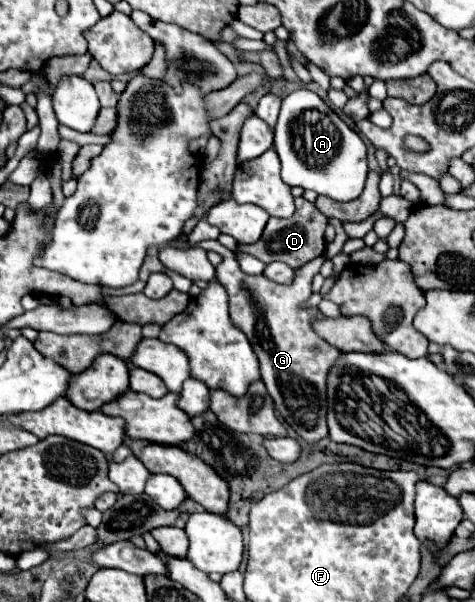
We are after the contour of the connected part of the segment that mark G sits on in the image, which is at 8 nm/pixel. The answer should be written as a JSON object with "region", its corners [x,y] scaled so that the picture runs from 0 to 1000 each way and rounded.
{"region":[[[495,422],[491,432],[469,432],[457,442],[457,465],[482,488],[486,535],[528,568],[528,578],[549,605],[554,638],[566,645],[566,658],[575,661],[579,678],[642,734],[672,734],[693,718],[684,704],[684,684],[688,684],[684,631],[693,611],[701,611],[709,591],[718,591],[709,578],[684,571],[659,551],[659,528],[667,525],[676,532],[680,528],[676,515],[638,508],[659,488],[655,465],[676,449],[680,432],[684,429],[676,425],[625,445],[617,472],[583,472],[562,465],[554,455],[545,458],[512,455],[495,432]]]}

